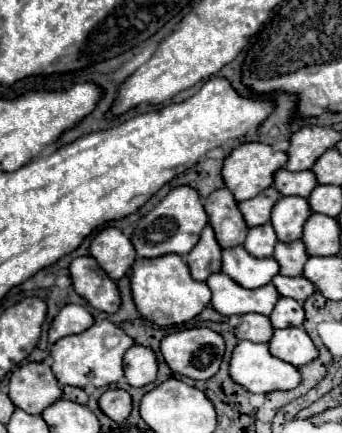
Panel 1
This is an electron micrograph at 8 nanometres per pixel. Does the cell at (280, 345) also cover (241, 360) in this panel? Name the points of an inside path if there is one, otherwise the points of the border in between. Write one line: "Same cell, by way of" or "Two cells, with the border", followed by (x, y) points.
Two cells, with the border (269, 343), (273, 356), (299, 368)

